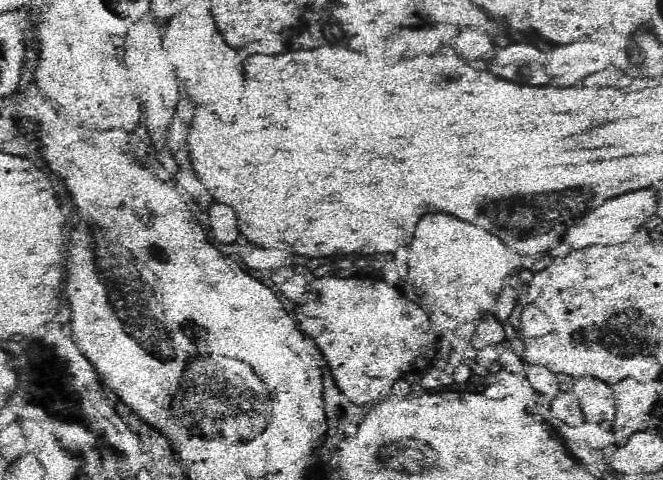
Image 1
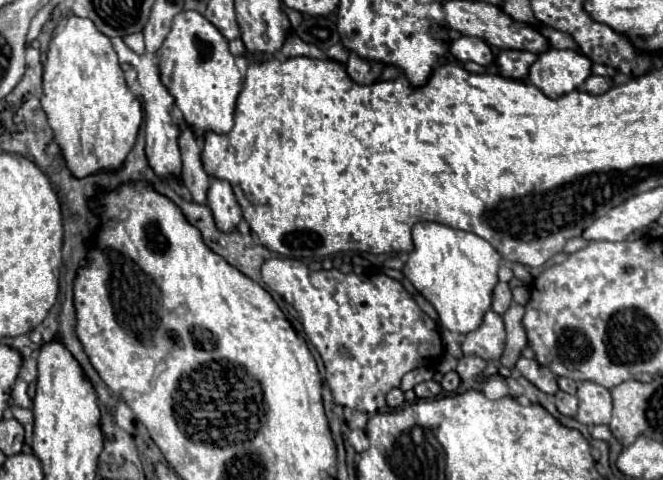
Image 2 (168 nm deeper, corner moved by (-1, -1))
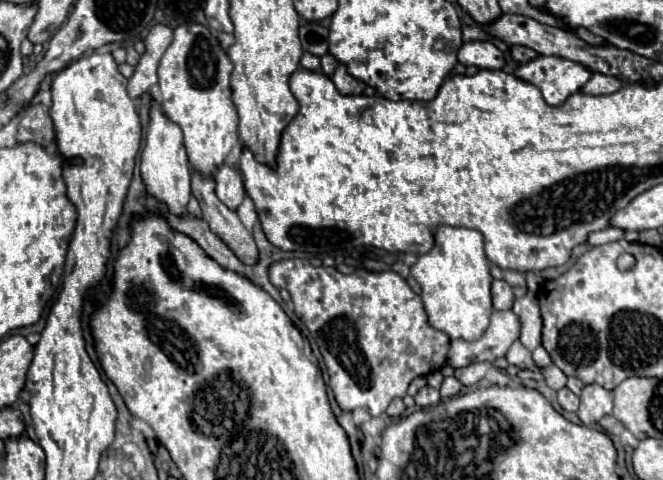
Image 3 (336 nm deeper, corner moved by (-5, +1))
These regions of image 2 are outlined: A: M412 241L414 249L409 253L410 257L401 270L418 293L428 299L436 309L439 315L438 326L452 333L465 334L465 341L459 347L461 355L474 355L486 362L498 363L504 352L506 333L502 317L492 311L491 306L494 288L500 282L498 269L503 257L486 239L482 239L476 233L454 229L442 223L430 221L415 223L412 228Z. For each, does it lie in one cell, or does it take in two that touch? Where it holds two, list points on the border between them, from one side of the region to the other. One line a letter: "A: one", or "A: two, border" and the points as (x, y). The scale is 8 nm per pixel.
A: two, border (490, 310), (483, 315), (481, 322), (473, 331), (465, 334)

